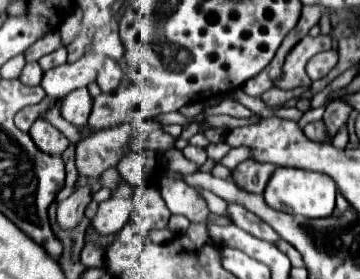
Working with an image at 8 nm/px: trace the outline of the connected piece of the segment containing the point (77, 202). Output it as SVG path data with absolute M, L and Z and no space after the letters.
M90 184L78 186L66 200L62 200L58 204L58 222L62 228L74 228L82 216L84 216L84 208L90 204L92 200L92 188Z

